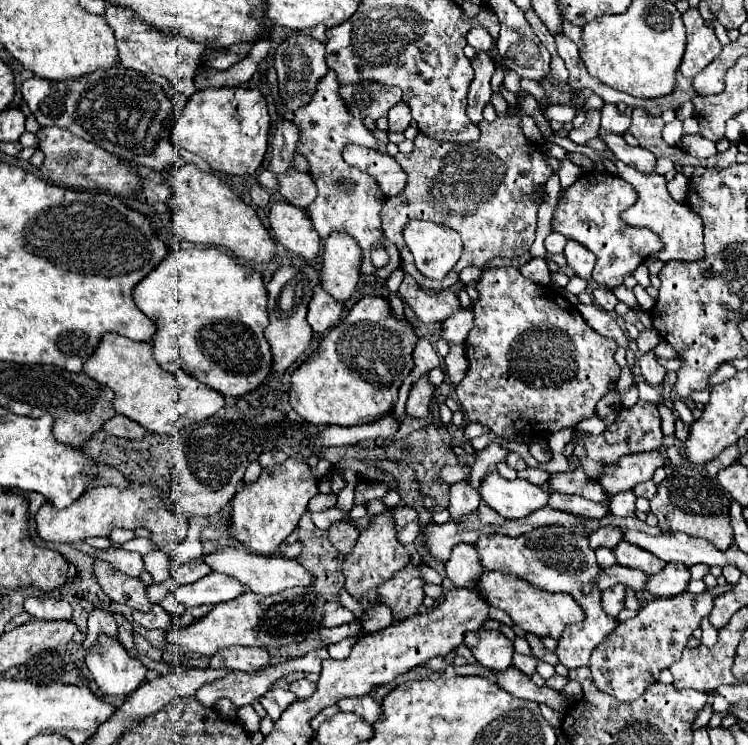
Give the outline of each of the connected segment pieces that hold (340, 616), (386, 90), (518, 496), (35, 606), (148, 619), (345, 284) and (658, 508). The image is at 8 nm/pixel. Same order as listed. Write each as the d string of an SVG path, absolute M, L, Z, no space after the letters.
M336 607L334 611L330 611L330 613L326 613L324 615L324 623L322 623L322 627L336 627L336 625L344 625L344 623L350 623L350 621L354 621L356 617L354 617L354 613L350 611L350 609L346 609L346 607Z
M366 83L366 87L342 85L340 95L346 101L348 111L360 119L386 117L390 107L394 107L402 99L402 91L398 87L386 87L376 83Z
M490 473L482 479L480 497L502 517L512 519L528 517L528 513L534 513L548 503L548 491L544 491L542 487L530 485L524 479L506 481L498 473Z
M28 597L24 601L24 609L34 617L34 619L70 619L72 617L72 607L70 603L62 599L50 599L50 597Z
M154 605L148 613L134 611L132 619L146 629L168 629L170 627L170 615L166 613L162 605Z
M332 233L332 237L324 243L322 261L322 287L334 299L346 301L360 279L360 245L356 245L348 233Z
M668 465L670 473L668 477L658 485L658 493L650 499L650 509L658 517L658 527L664 531L684 531L692 537L704 537L716 545L716 549L728 549L732 543L732 527L728 521L728 505L730 505L730 493L726 489L720 489L720 483L706 471L704 465Z

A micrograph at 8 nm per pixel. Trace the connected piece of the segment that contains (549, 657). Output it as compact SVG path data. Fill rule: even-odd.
M526 635L526 639L528 639L528 643L530 643L530 647L532 647L532 653L534 653L536 659L546 661L546 663L550 663L550 665L556 665L556 663L558 663L558 657L556 657L554 653L550 653L550 651L544 649L540 637L536 637L536 635Z

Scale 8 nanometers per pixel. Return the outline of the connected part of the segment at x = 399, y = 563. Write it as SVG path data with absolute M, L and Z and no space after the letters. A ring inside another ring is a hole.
M386 509L382 511L380 515L374 515L372 521L368 523L368 527L364 527L360 531L360 537L358 537L358 543L352 551L352 557L354 561L344 561L344 587L348 589L350 595L354 595L356 599L360 597L366 597L372 605L376 605L378 601L378 595L376 595L376 587L390 579L396 571L404 569L412 559L410 559L410 551L400 545L400 541L396 541L396 525L392 525L392 511Z

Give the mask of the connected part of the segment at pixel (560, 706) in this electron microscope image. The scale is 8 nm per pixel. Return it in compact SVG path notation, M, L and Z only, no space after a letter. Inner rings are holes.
M510 665L510 667L508 667L506 671L502 671L502 673L496 673L496 671L494 671L494 675L496 675L498 685L500 685L504 691L512 693L514 697L528 699L528 701L536 701L536 703L546 703L546 705L554 707L556 711L560 711L560 713L564 713L566 707L568 707L568 699L566 699L562 693L552 691L552 689L548 689L548 687L538 687L538 685L534 685L534 683L530 681L530 677L524 675L524 673L520 673L514 665Z

